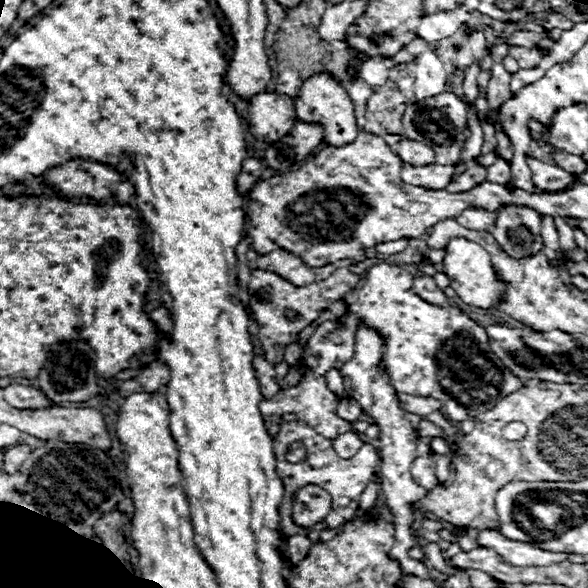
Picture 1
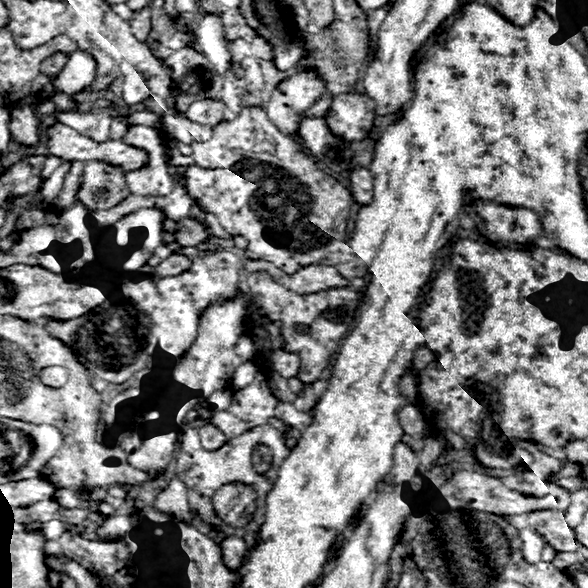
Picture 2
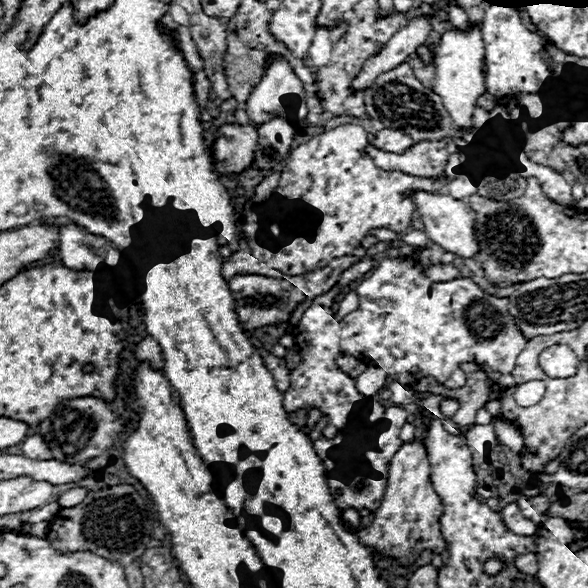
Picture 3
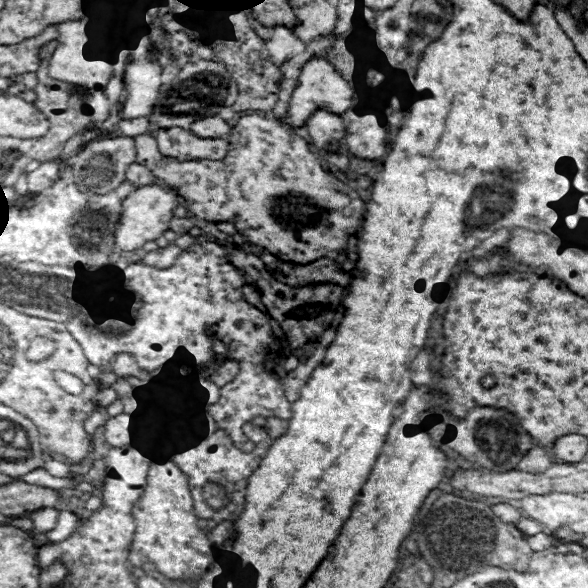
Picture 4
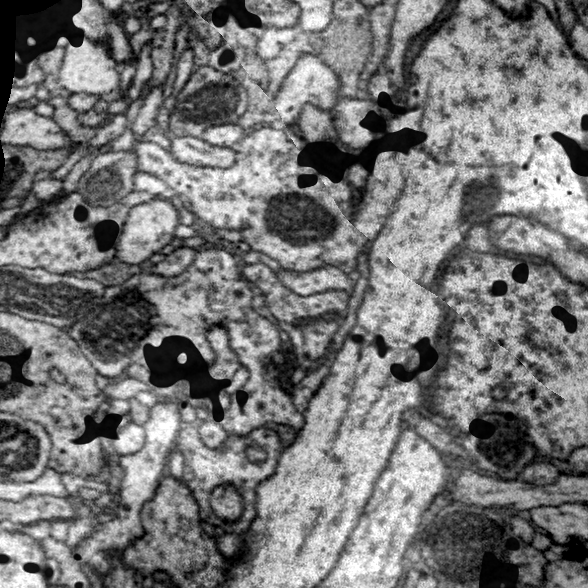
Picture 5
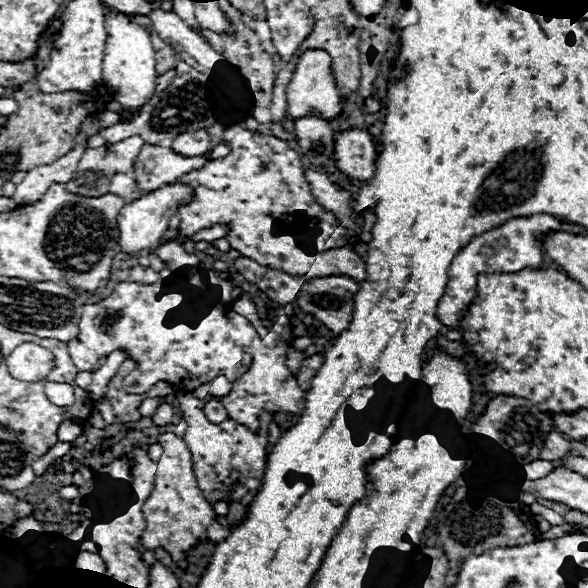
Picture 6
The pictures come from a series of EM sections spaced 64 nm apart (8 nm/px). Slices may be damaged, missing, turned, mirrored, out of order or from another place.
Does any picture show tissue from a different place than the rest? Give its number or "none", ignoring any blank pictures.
none

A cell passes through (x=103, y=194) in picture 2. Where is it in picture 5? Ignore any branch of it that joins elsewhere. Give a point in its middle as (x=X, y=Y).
(x=110, y=178)

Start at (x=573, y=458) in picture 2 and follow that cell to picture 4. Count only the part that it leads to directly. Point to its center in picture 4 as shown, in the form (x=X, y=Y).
(x=571, y=448)

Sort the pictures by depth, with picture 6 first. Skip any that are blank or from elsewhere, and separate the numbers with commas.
6, 3, 4, 5, 1, 2

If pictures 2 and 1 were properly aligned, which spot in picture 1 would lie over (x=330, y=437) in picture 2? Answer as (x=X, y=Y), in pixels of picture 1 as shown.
(x=234, y=413)

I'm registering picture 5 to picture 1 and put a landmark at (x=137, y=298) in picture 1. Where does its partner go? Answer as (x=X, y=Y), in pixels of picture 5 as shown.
(x=452, y=350)

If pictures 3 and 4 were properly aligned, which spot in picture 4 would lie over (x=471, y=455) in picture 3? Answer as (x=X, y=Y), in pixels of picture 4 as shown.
(x=103, y=467)

